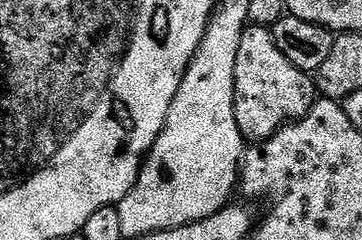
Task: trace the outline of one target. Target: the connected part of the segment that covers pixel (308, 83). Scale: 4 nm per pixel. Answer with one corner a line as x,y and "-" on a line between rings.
245,27
243,40
239,40
239,56
235,56
235,120
246,140
263,142
289,123
298,122
311,112
318,97
316,81
279,52
270,27

